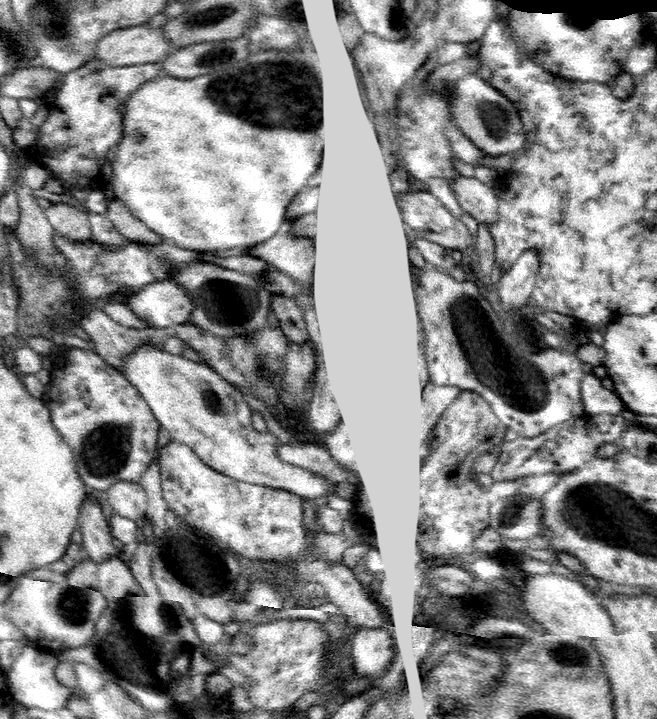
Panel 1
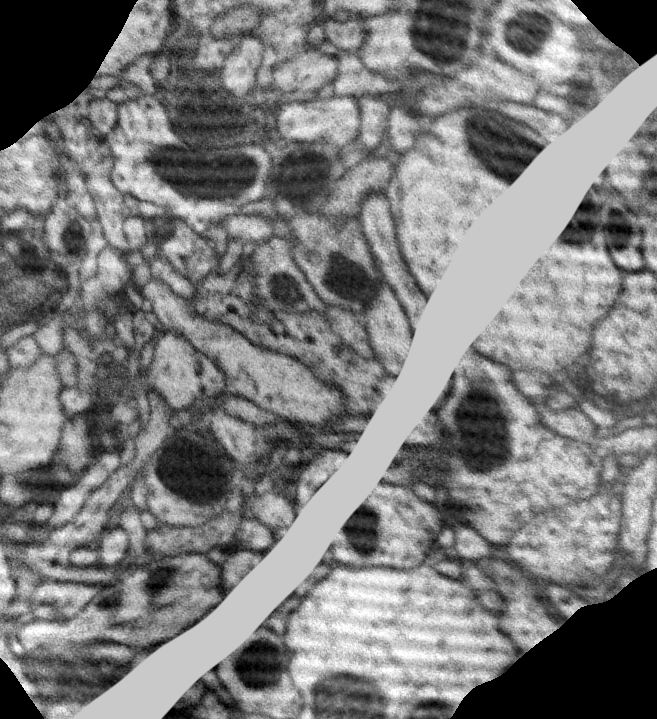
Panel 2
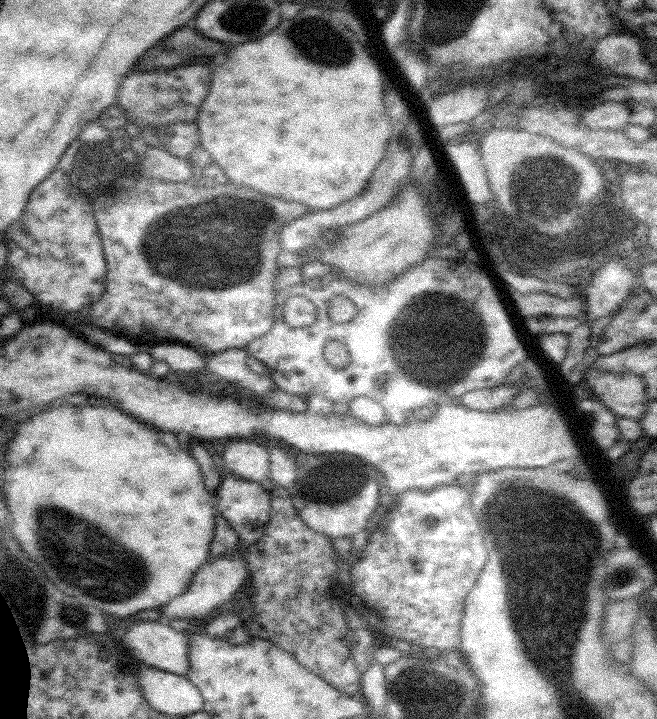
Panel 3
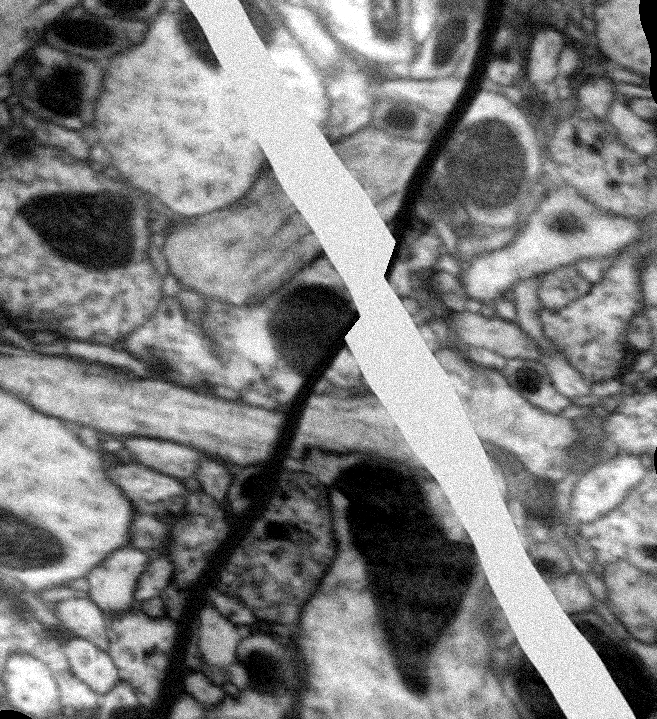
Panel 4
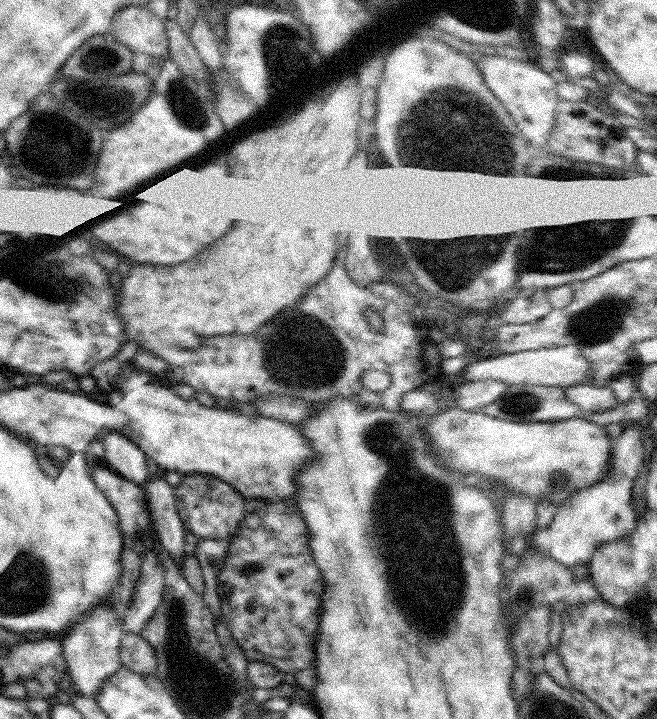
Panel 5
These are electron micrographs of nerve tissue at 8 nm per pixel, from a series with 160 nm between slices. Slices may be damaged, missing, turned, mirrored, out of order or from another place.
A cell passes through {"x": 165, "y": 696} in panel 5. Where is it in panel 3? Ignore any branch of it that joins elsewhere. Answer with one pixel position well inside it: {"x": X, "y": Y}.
{"x": 263, "y": 698}

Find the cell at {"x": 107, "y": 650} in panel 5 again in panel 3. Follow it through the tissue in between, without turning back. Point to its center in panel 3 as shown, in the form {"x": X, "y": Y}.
{"x": 219, "y": 579}

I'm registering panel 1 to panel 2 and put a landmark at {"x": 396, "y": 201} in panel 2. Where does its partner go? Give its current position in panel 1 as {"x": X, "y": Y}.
{"x": 264, "y": 227}

